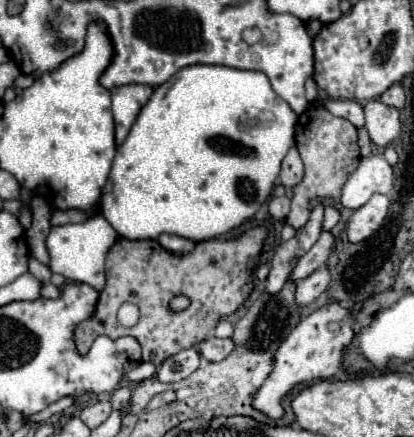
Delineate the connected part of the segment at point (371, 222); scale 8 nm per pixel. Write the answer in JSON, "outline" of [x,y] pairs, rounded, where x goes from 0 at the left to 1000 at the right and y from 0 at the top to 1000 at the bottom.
{"outline":[[[908,444],[899,449],[874,476],[855,481],[850,499],[841,503],[841,549],[850,558],[879,554],[884,545],[894,545],[932,503],[937,494],[937,476],[942,476],[942,458],[937,449]]]}

